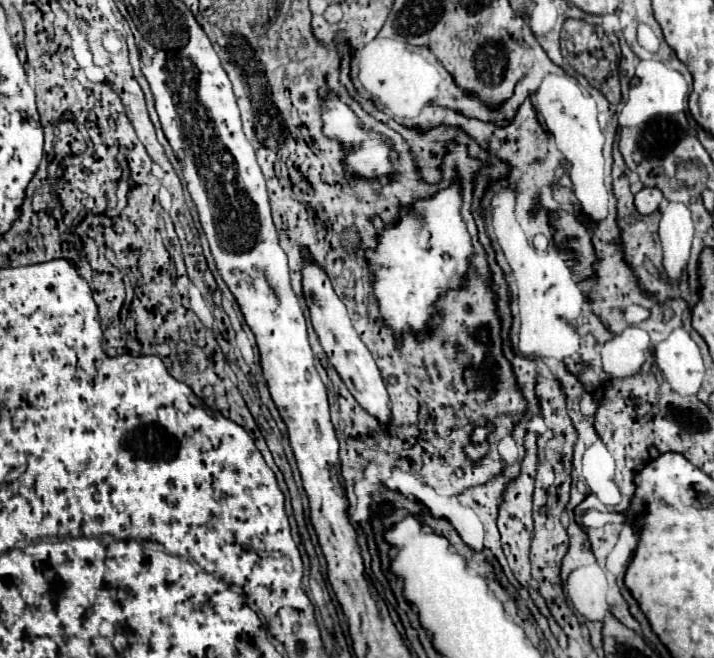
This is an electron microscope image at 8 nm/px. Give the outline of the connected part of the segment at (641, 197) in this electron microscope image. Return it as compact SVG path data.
M643 188L635 194L635 206L641 214L653 214L663 200L663 192L659 188Z

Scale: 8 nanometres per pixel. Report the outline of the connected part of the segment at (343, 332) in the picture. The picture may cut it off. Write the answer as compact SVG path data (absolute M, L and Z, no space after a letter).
M305 260L305 266L303 266L303 290L305 290L307 306L311 312L313 328L319 336L319 342L321 342L329 362L335 366L335 370L339 372L341 380L345 382L345 386L349 388L353 398L359 402L359 406L365 412L369 412L371 416L375 416L379 420L379 424L387 424L387 420L391 420L391 406L389 406L389 394L383 384L381 372L375 366L371 352L367 350L367 346L361 342L359 334L351 326L347 310L345 310L343 302L337 298L337 294L333 292L333 286L331 286L327 274L315 262L309 262L309 260Z

